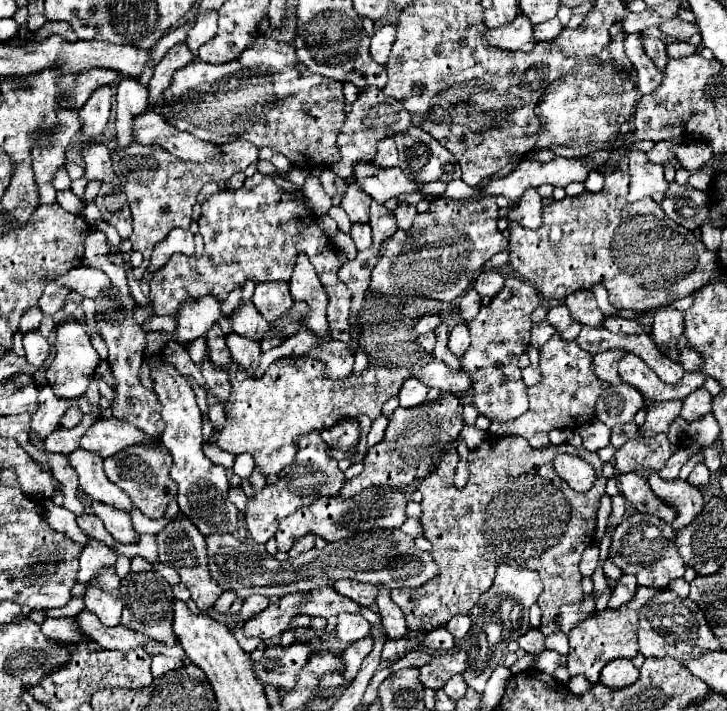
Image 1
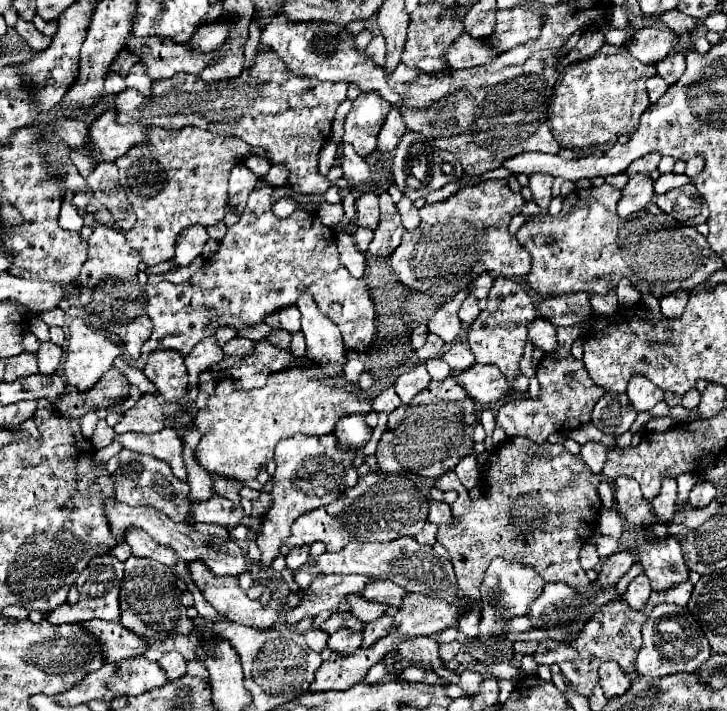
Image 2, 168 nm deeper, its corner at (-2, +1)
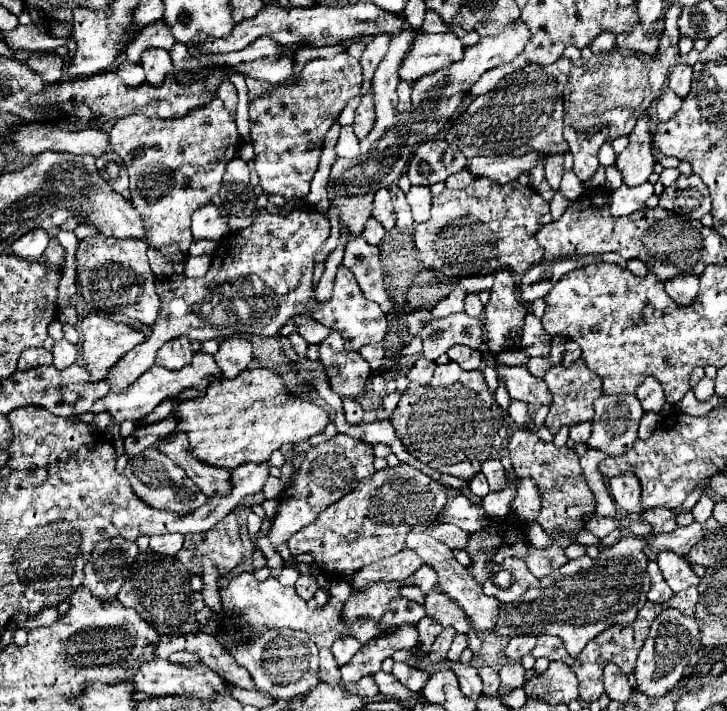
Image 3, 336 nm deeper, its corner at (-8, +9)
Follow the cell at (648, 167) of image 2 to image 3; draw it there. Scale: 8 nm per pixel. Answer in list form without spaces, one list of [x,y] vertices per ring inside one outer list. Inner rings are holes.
[[[646,114],[638,120],[628,138],[630,144],[622,154],[618,154],[616,168],[622,172],[624,184],[638,186],[648,180],[656,164],[656,158],[650,150],[650,128],[646,126]]]

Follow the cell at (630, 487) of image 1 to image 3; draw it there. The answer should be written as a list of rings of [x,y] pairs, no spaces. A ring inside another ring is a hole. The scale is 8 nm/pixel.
[[[620,474],[610,478],[610,494],[614,498],[614,502],[618,502],[618,506],[626,512],[636,512],[642,514],[642,486],[636,478],[636,474]]]

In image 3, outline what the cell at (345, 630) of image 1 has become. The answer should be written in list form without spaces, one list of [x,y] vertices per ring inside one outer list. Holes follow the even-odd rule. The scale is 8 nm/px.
[[[338,638],[334,644],[332,644],[332,654],[334,654],[334,658],[336,658],[336,662],[338,662],[338,666],[342,666],[342,664],[346,664],[346,662],[350,662],[350,658],[358,652],[362,648],[362,642],[358,642],[356,638]]]

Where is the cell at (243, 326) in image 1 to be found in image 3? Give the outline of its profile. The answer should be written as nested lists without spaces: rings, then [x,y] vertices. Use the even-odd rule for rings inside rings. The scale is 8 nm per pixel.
[[[292,332],[292,334],[288,336],[288,340],[290,340],[290,344],[292,344],[292,348],[294,348],[294,352],[296,352],[298,356],[304,356],[304,354],[306,354],[308,342],[306,342],[298,332]]]

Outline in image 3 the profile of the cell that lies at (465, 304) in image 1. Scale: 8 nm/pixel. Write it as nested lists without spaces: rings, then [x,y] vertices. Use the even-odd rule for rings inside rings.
[[[468,294],[468,296],[466,296],[466,308],[464,308],[464,310],[466,310],[466,314],[470,314],[470,316],[476,316],[476,318],[482,316],[484,306],[482,306],[478,294]]]

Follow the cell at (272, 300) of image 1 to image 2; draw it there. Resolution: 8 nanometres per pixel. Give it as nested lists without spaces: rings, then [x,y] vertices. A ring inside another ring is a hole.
[[[288,306],[278,314],[270,314],[266,318],[266,324],[272,328],[282,328],[282,330],[288,330],[290,334],[296,334],[300,332],[300,310],[296,306]]]

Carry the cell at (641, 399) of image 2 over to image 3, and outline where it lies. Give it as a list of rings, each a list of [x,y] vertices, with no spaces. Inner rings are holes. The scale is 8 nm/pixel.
[[[646,376],[646,378],[644,378],[644,382],[636,388],[636,396],[638,396],[638,400],[640,400],[640,404],[642,404],[642,408],[644,408],[646,412],[648,412],[648,410],[660,412],[660,408],[662,408],[664,402],[666,402],[662,386],[660,386],[658,380],[652,378],[652,376]]]

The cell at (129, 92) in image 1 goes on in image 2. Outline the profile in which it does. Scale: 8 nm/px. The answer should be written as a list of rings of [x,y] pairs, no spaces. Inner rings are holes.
[[[136,64],[136,66],[132,66],[130,74],[126,76],[126,84],[128,84],[128,88],[136,88],[140,94],[150,94],[152,80],[148,78],[148,74],[144,74],[144,66]]]

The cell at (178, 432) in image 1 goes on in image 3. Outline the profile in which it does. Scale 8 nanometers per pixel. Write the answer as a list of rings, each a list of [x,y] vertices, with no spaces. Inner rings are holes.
[[[180,336],[180,338],[174,338],[170,342],[166,342],[166,346],[162,346],[156,354],[156,364],[166,368],[166,370],[180,370],[184,368],[186,364],[192,362],[192,348],[190,348],[190,342],[188,338]]]

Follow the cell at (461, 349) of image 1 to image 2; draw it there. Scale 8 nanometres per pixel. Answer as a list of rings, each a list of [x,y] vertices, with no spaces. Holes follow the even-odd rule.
[[[462,342],[448,346],[446,352],[442,354],[442,360],[452,368],[454,374],[460,374],[460,370],[468,370],[468,366],[474,366],[476,362],[470,348]]]

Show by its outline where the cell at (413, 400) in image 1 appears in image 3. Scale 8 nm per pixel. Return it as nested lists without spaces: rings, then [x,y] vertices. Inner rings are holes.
[[[418,358],[418,362],[408,370],[406,378],[408,378],[410,382],[416,382],[416,384],[428,384],[428,382],[432,380],[434,368],[436,368],[436,364],[434,364],[432,360]]]

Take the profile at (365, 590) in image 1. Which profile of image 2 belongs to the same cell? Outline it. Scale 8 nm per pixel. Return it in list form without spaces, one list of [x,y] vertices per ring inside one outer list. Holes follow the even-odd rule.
[[[378,580],[378,582],[372,582],[366,586],[366,590],[362,592],[364,598],[368,600],[376,600],[376,602],[386,602],[390,606],[400,606],[400,602],[404,600],[408,592],[400,586],[396,586],[394,582],[388,582],[388,580]]]

